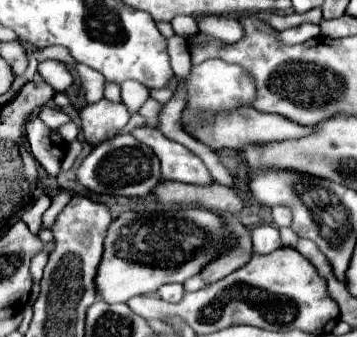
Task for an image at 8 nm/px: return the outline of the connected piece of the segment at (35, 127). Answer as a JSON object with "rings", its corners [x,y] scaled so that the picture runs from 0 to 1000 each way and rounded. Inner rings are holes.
{"rings":[[[115,353],[76,365],[76,412],[98,472],[126,496],[137,519],[165,519],[171,478],[182,460],[182,418],[154,383],[137,383]]]}

